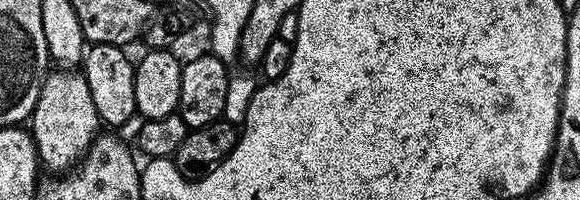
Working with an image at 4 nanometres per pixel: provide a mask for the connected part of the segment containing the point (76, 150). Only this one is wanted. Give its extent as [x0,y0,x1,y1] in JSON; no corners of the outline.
[28,68,100,172]

